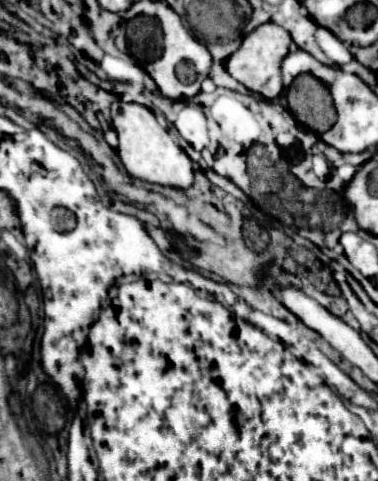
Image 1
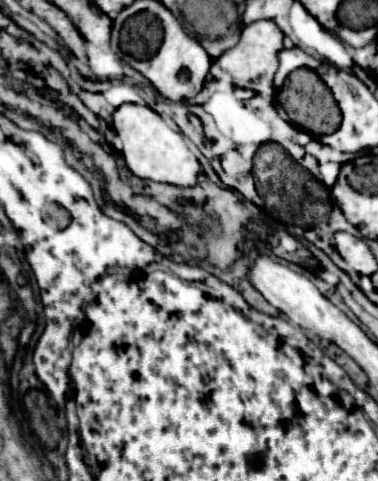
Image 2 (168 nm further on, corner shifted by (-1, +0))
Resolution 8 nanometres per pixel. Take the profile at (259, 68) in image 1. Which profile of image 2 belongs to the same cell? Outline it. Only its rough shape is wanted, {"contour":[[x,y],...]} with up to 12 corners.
{"contour":[[274,21],[246,25],[212,77],[266,97],[284,49]]}

